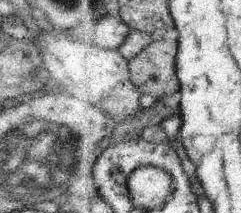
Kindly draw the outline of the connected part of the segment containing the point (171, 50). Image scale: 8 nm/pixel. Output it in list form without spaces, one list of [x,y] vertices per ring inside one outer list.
[[[163,39],[154,41],[131,60],[133,83],[149,96],[166,99],[180,93],[182,85],[178,76],[179,41]]]

